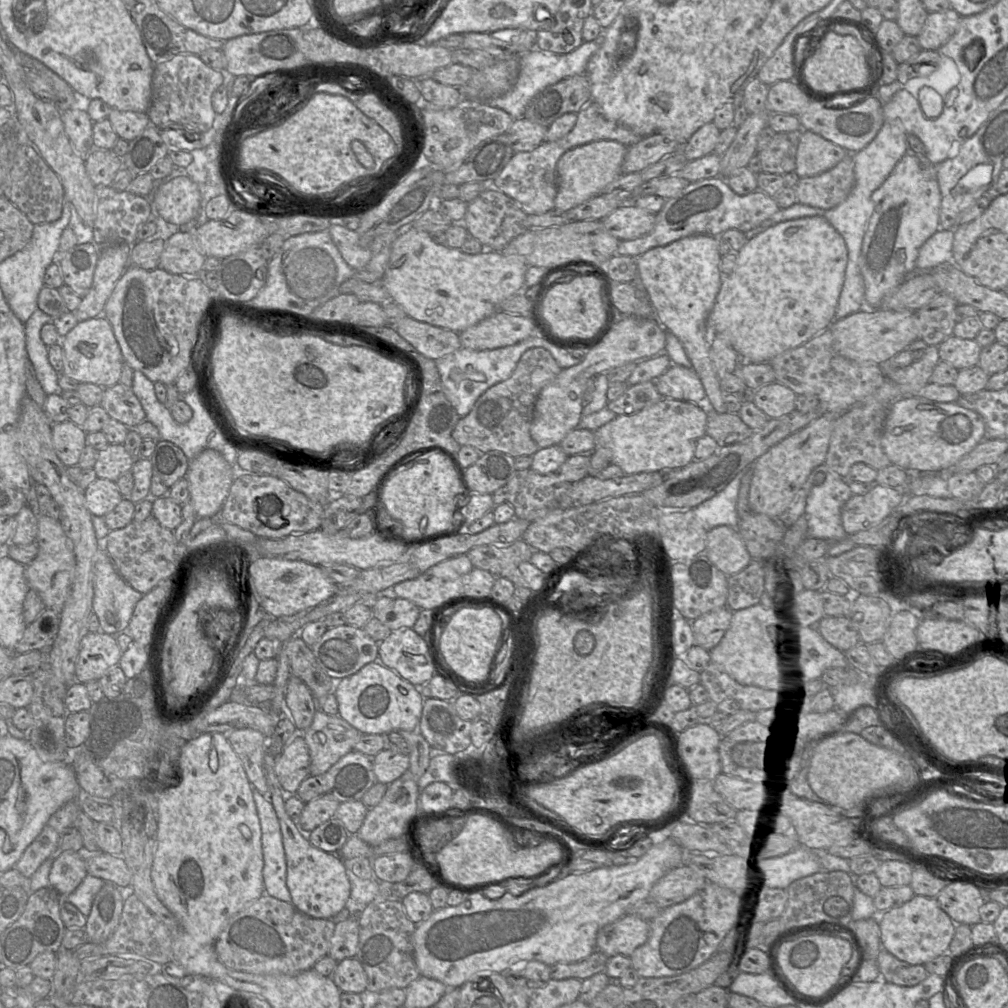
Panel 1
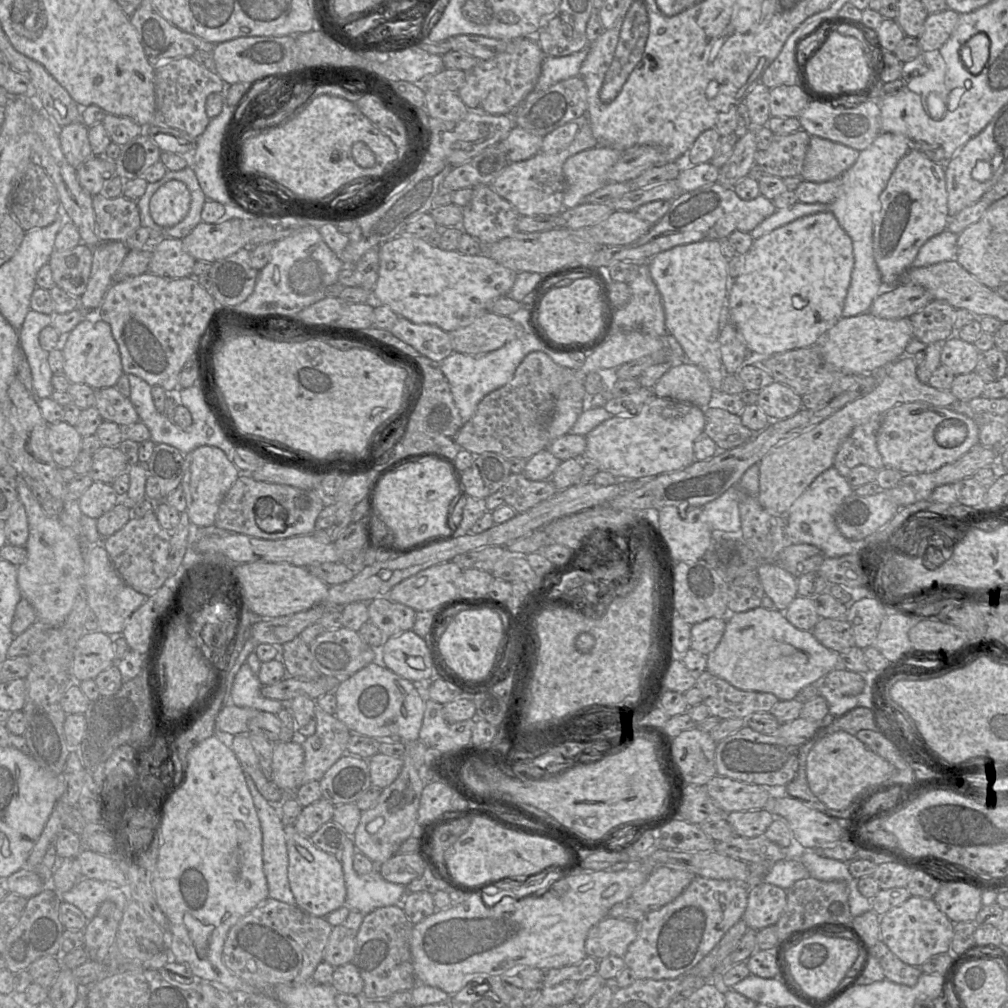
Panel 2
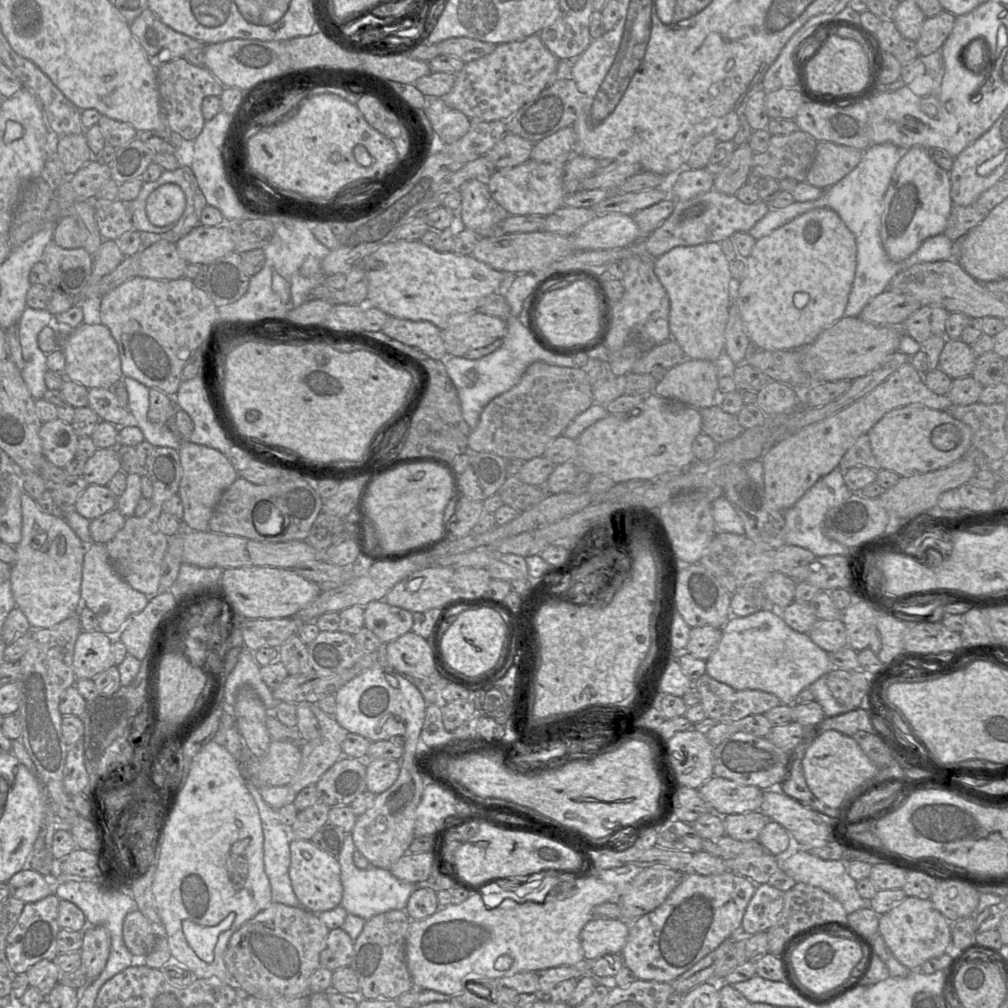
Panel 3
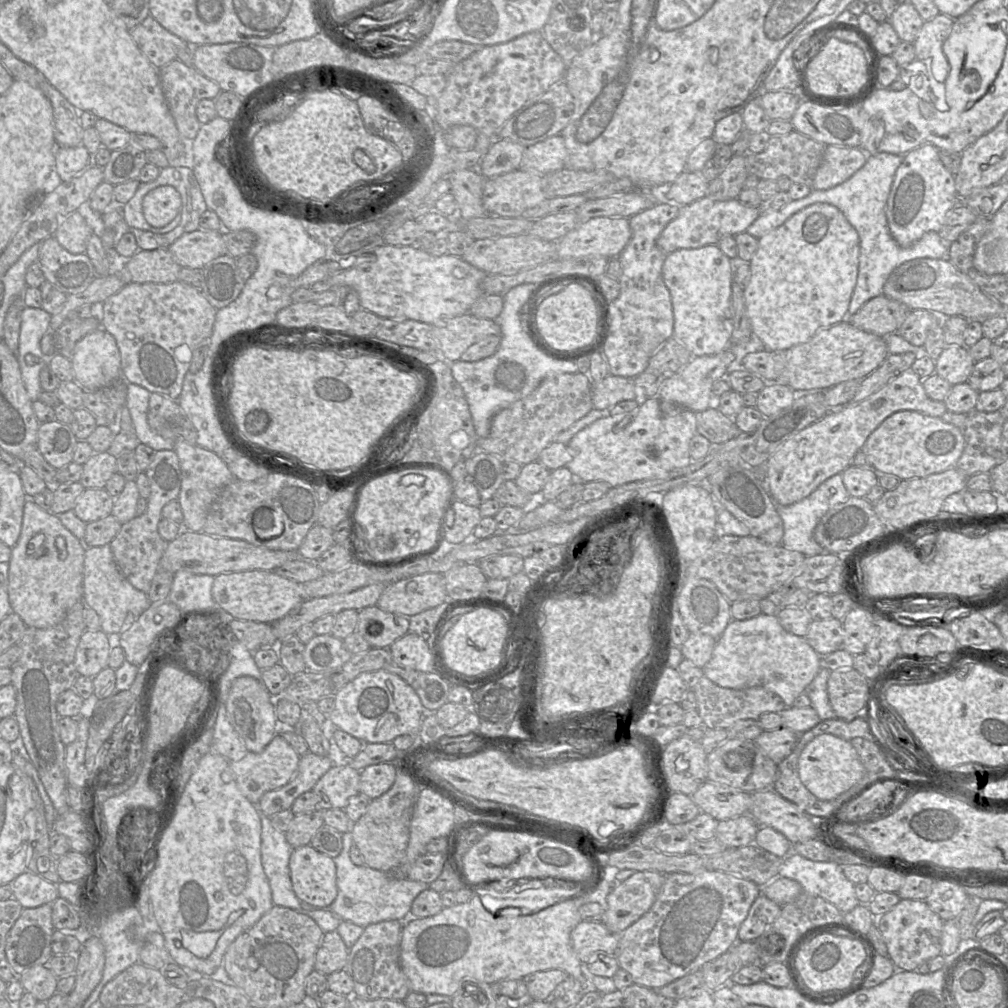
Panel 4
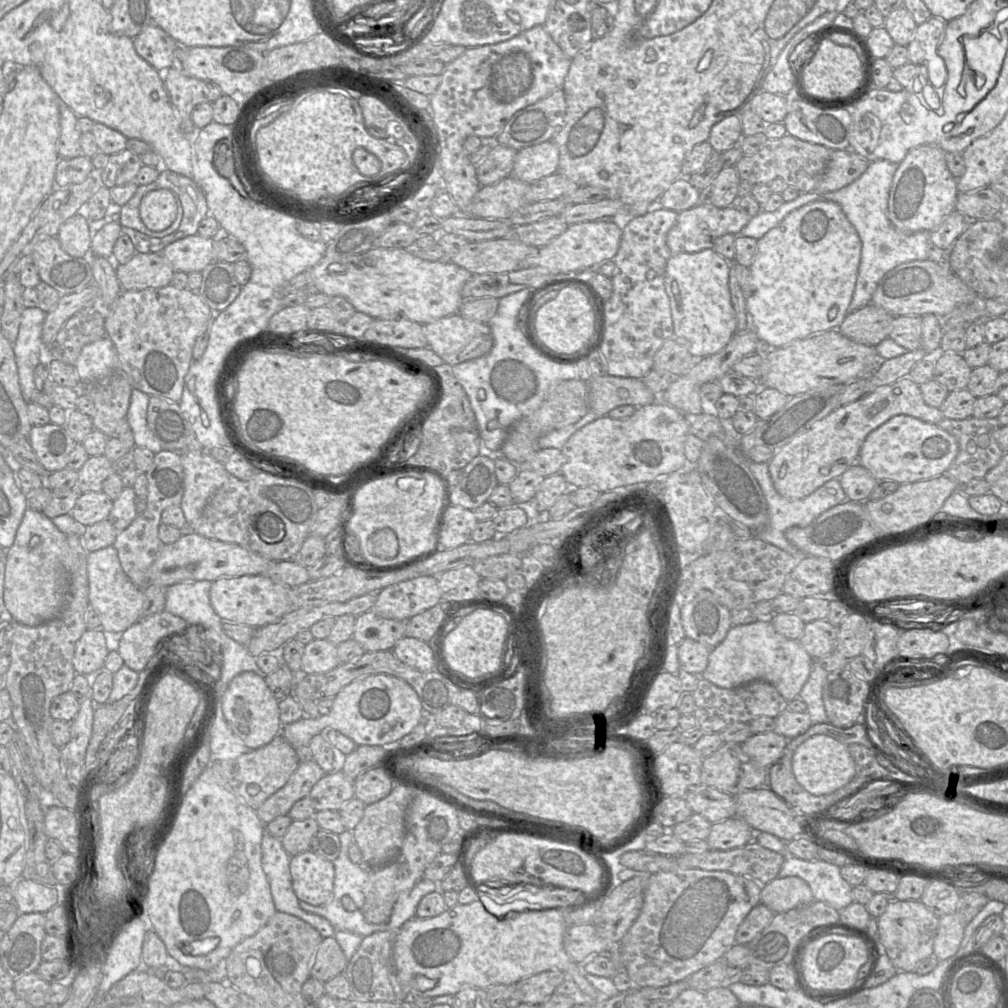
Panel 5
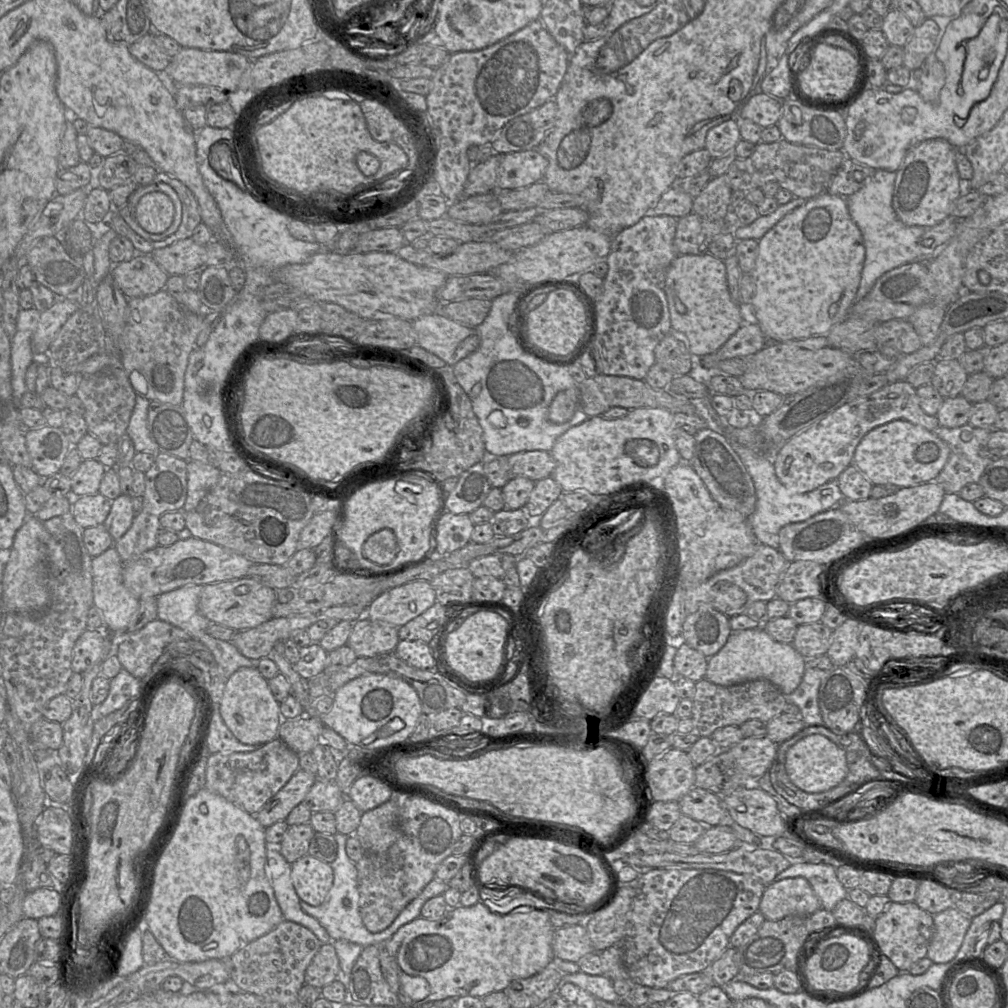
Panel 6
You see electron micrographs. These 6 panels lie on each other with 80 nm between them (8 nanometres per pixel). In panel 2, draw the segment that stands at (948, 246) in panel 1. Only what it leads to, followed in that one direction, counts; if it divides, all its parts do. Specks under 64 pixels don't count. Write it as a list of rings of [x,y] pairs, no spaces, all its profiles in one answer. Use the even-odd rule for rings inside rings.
[[[945,229],[929,238],[919,249],[911,267],[924,267],[955,259],[957,237]]]

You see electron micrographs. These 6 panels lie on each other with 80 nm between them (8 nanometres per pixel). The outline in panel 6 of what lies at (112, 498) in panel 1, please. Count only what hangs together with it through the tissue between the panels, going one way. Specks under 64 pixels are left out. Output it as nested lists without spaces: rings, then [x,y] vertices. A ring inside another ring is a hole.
[[[101,493],[72,498],[72,515],[83,529],[103,524],[108,517],[113,500]]]

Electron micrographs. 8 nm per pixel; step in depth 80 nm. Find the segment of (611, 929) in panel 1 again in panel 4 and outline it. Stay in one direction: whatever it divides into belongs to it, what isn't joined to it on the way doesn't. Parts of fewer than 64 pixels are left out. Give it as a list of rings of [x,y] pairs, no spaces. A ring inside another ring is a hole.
[[[581,921],[571,932],[571,943],[580,961],[588,963],[598,953],[615,954],[619,935],[611,932],[602,922]]]

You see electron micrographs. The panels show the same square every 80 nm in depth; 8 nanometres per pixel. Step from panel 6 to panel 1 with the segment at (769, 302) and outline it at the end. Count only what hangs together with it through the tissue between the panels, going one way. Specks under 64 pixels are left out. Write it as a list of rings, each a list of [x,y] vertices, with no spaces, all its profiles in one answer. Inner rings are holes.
[[[808,216],[777,223],[756,235],[749,235],[746,244],[736,254],[736,266],[731,274],[724,276],[714,306],[707,318],[707,324],[715,330],[716,335],[720,335],[724,340],[729,342],[742,361],[754,363],[769,362],[783,352],[806,343],[814,336],[830,327],[835,320],[835,312],[843,287],[848,261],[848,250],[844,238],[826,218],[822,216]]]

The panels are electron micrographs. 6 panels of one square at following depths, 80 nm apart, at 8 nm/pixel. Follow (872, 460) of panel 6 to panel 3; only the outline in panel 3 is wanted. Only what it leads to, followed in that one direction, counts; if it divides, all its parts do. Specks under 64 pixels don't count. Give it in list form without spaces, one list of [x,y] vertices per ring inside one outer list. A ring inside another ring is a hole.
[[[922,404],[891,410],[873,426],[868,435],[880,469],[893,471],[900,477],[927,473],[957,462],[965,456],[972,440],[969,426],[945,410],[931,409]]]

